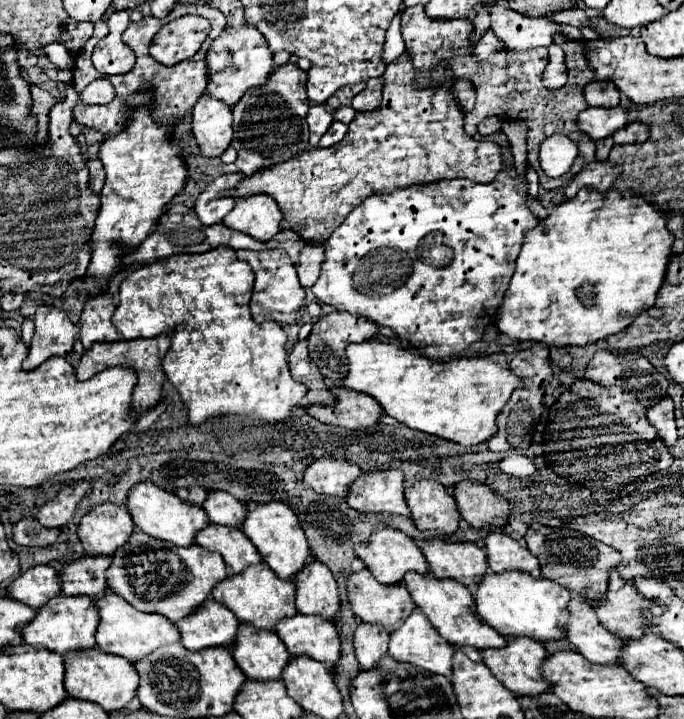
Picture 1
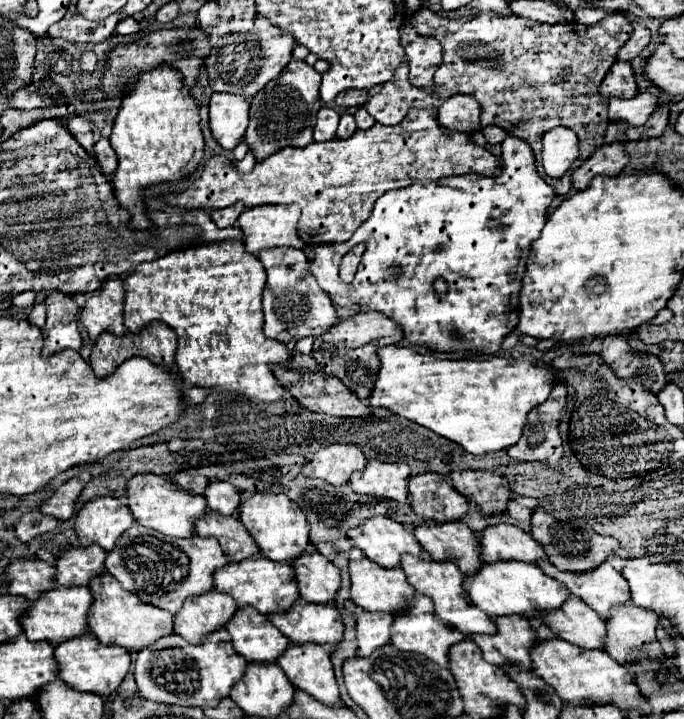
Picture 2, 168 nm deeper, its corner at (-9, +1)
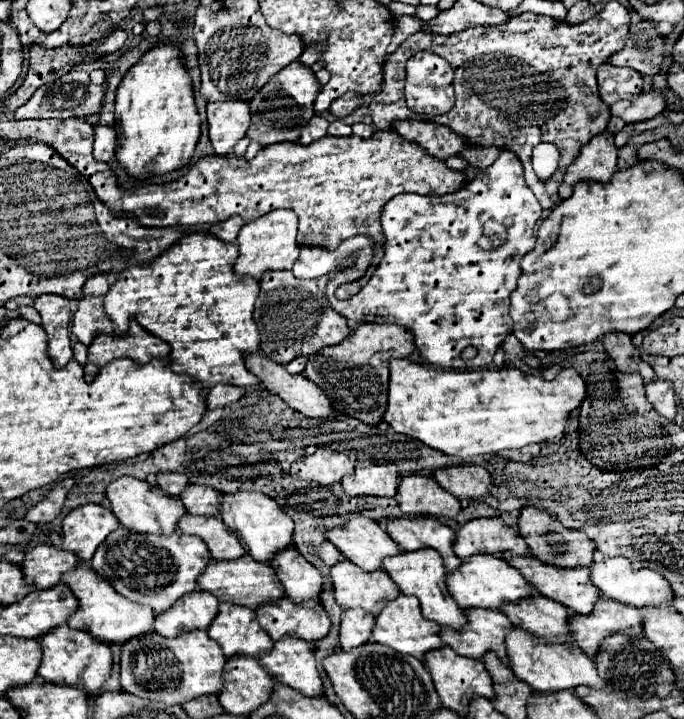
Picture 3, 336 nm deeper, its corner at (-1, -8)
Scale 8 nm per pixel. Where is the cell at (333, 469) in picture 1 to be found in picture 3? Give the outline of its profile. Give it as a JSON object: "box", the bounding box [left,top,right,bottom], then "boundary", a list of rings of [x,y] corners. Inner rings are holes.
{"box":[290,449,352,485],"boundary":[[[316,449],[316,453],[298,459],[290,468],[291,475],[320,485],[338,483],[344,475],[352,475],[352,471],[352,459],[334,449]]]}

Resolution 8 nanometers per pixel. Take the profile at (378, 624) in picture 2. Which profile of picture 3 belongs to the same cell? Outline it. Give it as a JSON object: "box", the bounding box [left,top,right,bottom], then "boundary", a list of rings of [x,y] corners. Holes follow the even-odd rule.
{"box":[340,609,374,651],"boundary":[[[346,609],[340,623],[340,647],[342,651],[350,651],[354,647],[364,645],[374,627],[374,615],[368,615],[364,609]]]}

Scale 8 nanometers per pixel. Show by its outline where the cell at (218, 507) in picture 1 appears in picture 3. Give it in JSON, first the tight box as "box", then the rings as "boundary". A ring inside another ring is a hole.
{"box":[180,485,220,515],"boundary":[[[188,485],[180,499],[190,515],[218,515],[220,495],[208,485]]]}

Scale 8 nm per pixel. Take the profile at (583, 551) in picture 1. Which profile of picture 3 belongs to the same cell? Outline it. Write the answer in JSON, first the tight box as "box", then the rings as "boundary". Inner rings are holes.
{"box":[518,507,596,567],"boundary":[[[522,507],[522,513],[518,517],[518,533],[524,537],[526,545],[530,547],[530,553],[534,557],[538,557],[544,563],[556,565],[556,567],[590,567],[592,565],[592,555],[596,545],[582,533],[576,529],[566,529],[552,513],[536,509],[536,507]]]}

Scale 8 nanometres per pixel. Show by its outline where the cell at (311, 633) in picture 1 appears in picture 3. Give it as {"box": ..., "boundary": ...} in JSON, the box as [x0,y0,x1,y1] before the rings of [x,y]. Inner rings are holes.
{"box":[256,597,330,643],"boundary":[[[284,597],[280,603],[264,605],[256,609],[258,623],[274,639],[284,635],[296,635],[308,643],[316,643],[326,637],[330,629],[330,619],[318,599],[308,599],[306,603],[292,603]]]}

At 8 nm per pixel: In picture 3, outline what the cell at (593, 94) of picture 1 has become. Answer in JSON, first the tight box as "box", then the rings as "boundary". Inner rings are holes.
{"box":[598,63,642,105],"boundary":[[[602,63],[602,67],[598,67],[598,89],[602,101],[608,105],[622,99],[636,99],[642,93],[642,75],[628,67]]]}

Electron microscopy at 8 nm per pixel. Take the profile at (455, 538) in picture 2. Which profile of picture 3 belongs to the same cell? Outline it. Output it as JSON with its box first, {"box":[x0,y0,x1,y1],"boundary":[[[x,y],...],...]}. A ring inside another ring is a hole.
{"box":[386,517,460,571],"boundary":[[[386,517],[386,531],[392,535],[392,539],[404,549],[404,551],[416,551],[420,547],[432,547],[436,549],[442,559],[444,567],[448,571],[454,571],[460,567],[460,559],[452,551],[454,543],[454,531],[432,517],[418,517],[418,519],[406,519],[406,517]]]}

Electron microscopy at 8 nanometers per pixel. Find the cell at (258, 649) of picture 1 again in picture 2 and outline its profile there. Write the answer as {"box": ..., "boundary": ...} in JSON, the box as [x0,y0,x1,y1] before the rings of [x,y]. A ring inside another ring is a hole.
{"box":[228,608,290,664],"boundary":[[[238,608],[232,622],[228,622],[228,634],[234,644],[234,650],[254,664],[272,664],[276,662],[290,640],[264,618],[250,608]]]}

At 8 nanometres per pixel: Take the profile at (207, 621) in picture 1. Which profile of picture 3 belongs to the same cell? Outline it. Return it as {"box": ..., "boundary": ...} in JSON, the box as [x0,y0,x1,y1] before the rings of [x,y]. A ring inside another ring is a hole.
{"box":[154,591,218,637],"boundary":[[[192,591],[180,597],[164,615],[156,615],[154,631],[162,637],[174,637],[182,629],[208,629],[218,613],[218,599],[208,591]]]}

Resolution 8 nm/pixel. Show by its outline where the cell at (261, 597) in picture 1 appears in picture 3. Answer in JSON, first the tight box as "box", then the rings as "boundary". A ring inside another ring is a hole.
{"box":[198,555,284,609],"boundary":[[[242,555],[240,559],[232,559],[232,561],[210,561],[210,565],[200,573],[198,585],[204,591],[214,593],[220,601],[230,601],[236,605],[244,605],[250,609],[258,609],[260,605],[266,603],[278,603],[284,597],[284,589],[282,583],[276,579],[276,573],[272,571],[270,565],[254,561],[250,555]],[[214,587],[222,587],[216,589]]]}

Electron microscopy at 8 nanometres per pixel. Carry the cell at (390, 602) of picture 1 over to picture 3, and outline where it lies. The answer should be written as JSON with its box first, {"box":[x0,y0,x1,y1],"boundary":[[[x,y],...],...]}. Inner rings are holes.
{"box":[330,561,400,615],"boundary":[[[340,561],[330,569],[336,603],[342,609],[362,607],[364,611],[378,615],[382,607],[400,595],[396,583],[384,569],[364,571],[352,561]]]}

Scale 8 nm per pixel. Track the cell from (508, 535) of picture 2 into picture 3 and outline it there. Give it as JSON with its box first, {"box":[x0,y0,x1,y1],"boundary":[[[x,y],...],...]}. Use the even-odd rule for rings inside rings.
{"box":[454,517,528,559],"boundary":[[[478,517],[464,523],[456,531],[454,553],[460,559],[468,559],[478,553],[502,557],[504,553],[528,555],[526,541],[498,517]]]}

